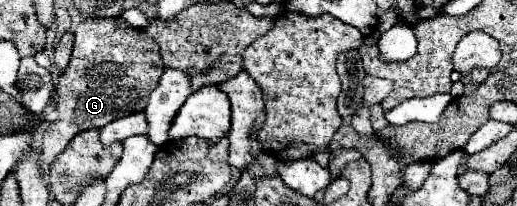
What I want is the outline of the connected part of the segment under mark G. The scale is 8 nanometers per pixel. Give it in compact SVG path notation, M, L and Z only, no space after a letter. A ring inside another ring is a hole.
M121 17L85 19L75 29L75 45L69 67L57 83L59 117L43 133L41 161L53 165L67 143L81 131L105 127L113 119L143 111L151 91L165 71L159 45L141 29L131 29Z

